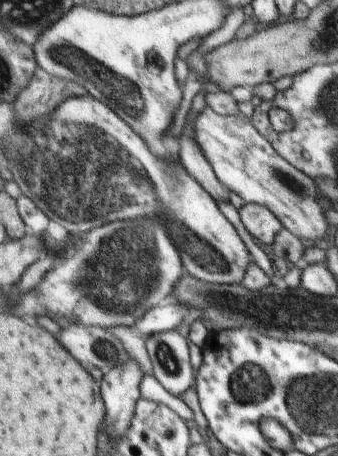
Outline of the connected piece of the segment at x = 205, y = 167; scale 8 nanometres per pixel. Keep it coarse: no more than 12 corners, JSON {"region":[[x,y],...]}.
{"region":[[185,122],[178,155],[187,173],[214,200],[230,189],[215,175]]}

